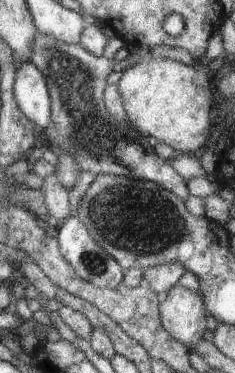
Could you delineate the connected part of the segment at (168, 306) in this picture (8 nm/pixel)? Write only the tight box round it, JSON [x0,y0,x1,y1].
[158,283,206,347]

